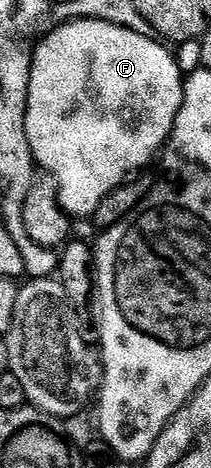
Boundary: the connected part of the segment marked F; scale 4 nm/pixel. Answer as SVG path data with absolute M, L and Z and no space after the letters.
M75 19L74 22L55 26L35 46L34 60L30 70L28 101L26 102L26 136L28 137L28 145L34 154L35 164L41 170L43 167L50 174L51 181L49 180L49 182L58 196L58 204L66 211L67 215L71 217L77 217L77 215L93 216L96 205L100 205L100 201L104 201L104 197L108 197L108 193L112 193L112 189L116 189L131 177L142 173L142 170L154 158L154 162L159 158L160 152L165 148L174 128L176 117L180 113L184 76L178 67L177 58L172 54L172 51L169 51L171 48L169 46L166 46L167 48L161 47L161 45L166 46L157 38L141 36L140 33L134 33L131 29L120 28L114 24L105 23L103 20Z

